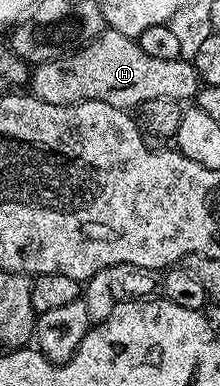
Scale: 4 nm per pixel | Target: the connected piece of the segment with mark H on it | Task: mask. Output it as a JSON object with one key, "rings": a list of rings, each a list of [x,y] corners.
{"rings":[[[111,30],[101,32],[99,38],[59,60],[35,65],[30,72],[31,95],[51,104],[77,104],[93,100],[106,102],[115,108],[136,110],[154,98],[191,101],[201,87],[200,75],[191,59],[150,58],[150,54],[146,54],[133,37]]]}

